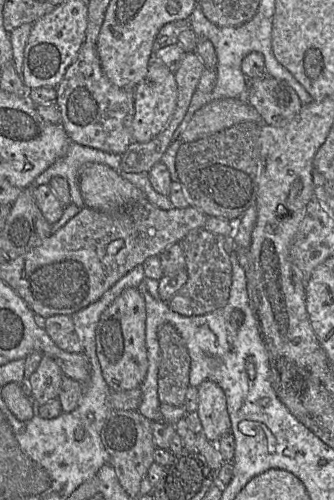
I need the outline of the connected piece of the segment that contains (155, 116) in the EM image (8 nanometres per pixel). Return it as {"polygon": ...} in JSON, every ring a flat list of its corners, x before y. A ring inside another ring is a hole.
{"polygon":[[153,59,144,79,134,89,135,114,132,123,133,143,147,143,159,135,172,117,177,105,175,74]]}

